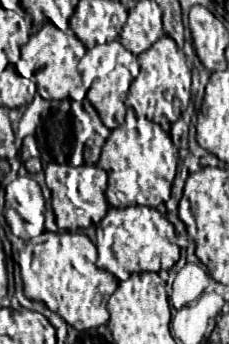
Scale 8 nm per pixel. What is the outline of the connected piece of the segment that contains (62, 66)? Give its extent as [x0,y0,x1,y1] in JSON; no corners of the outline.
[24,22,87,102]

